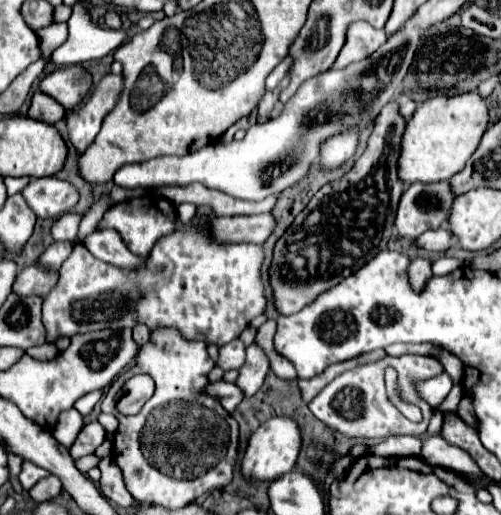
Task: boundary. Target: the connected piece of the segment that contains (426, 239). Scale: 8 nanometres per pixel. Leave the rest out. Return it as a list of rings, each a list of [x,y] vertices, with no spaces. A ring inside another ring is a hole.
[[[438,228],[438,230],[428,230],[424,234],[420,234],[418,240],[414,240],[418,244],[418,248],[424,250],[434,250],[434,252],[446,252],[452,246],[452,232],[446,228]]]

